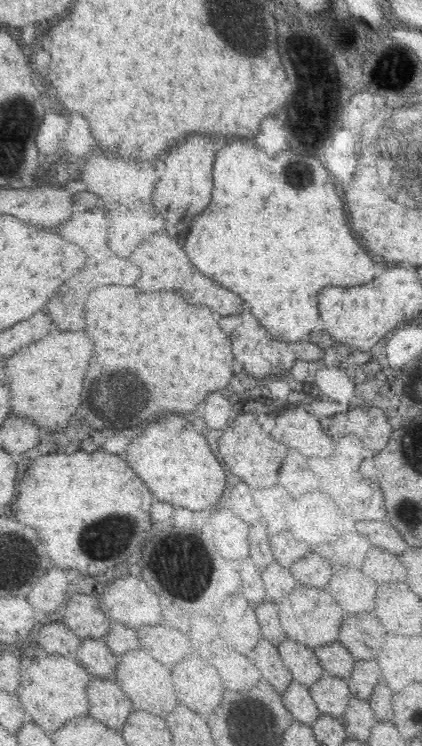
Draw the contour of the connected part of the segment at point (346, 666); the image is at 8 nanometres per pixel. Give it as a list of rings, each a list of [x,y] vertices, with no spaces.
[[[339,640],[328,645],[315,647],[313,651],[320,659],[320,665],[324,667],[326,675],[329,676],[347,676],[356,661],[355,656],[348,652],[348,649],[344,648]]]

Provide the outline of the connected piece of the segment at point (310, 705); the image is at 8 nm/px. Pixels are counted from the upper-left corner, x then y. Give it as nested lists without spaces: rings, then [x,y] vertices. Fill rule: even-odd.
[[[293,683],[283,694],[279,695],[282,704],[288,708],[294,720],[311,724],[322,712],[316,707],[310,694],[310,688],[306,685]]]

